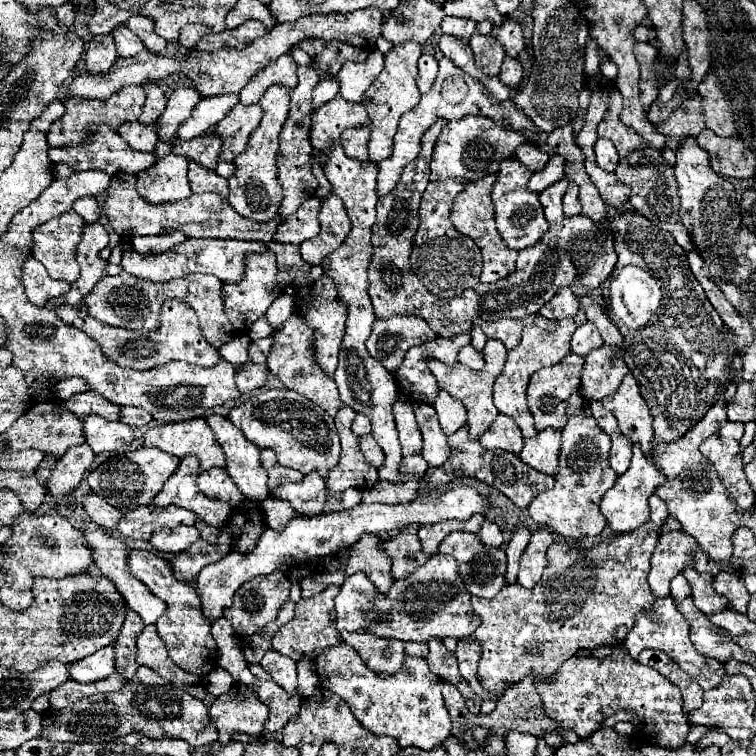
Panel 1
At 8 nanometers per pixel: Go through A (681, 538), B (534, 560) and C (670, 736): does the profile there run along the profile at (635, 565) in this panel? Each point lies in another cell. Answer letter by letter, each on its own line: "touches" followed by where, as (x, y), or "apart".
A: touches (649, 567)
B: touches (542, 572)
C: touches (555, 671)

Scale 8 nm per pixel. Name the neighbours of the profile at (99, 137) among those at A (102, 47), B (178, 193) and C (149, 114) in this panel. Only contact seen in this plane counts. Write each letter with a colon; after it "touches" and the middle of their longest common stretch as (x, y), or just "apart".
A: apart
B: touches (146, 169)
C: apart

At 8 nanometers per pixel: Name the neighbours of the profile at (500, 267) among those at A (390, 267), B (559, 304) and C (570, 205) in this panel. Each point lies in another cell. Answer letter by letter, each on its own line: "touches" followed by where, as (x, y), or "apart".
A: touches (503, 277)
B: apart
C: apart

